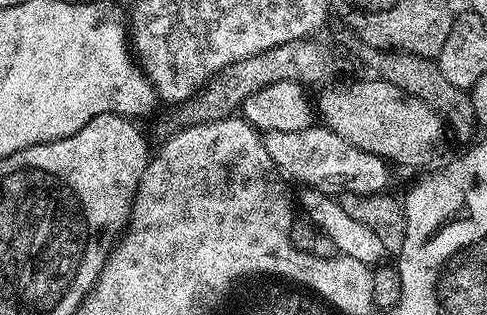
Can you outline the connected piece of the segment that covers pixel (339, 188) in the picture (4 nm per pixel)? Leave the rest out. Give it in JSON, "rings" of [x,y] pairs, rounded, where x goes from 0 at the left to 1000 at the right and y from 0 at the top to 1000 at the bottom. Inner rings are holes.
{"rings":[[[643,403],[612,416],[548,416],[540,425],[546,479],[554,479],[554,505],[563,505],[567,533],[593,578],[620,587],[618,594],[639,594],[643,603],[657,603],[676,619],[696,619],[702,613],[784,613],[799,597],[797,537],[799,527],[784,502],[766,486],[743,479],[727,467],[702,429],[694,429],[686,413],[671,403]]]}

